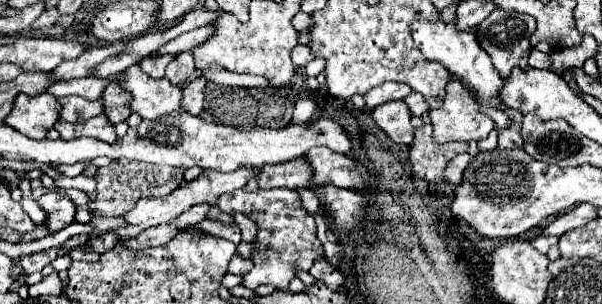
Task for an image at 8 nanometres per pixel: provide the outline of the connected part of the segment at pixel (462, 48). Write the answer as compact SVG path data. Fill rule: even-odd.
M442 18L438 20L414 20L410 24L410 32L412 32L412 38L414 42L418 42L418 48L426 54L426 58L430 60L438 60L442 62L452 74L460 76L466 80L468 86L476 88L476 94L478 94L478 106L484 114L488 114L498 128L506 128L510 124L506 112L502 110L494 110L494 108L488 108L486 102L492 98L492 96L498 96L498 90L502 88L502 78L498 74L498 70L494 68L494 64L490 62L490 56L478 46L478 38L476 38L476 28L466 28L466 30L458 30L456 28L456 20L454 22L444 22Z

